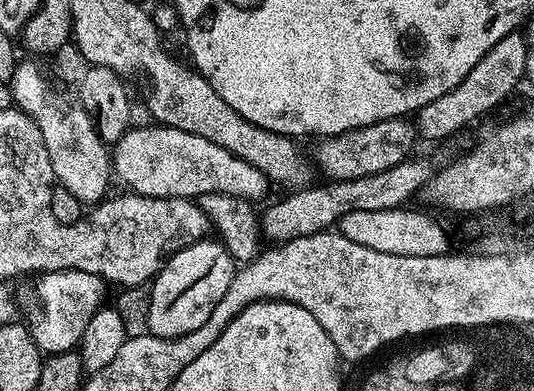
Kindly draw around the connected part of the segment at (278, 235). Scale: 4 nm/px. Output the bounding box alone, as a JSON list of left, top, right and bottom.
[262,156,437,243]

